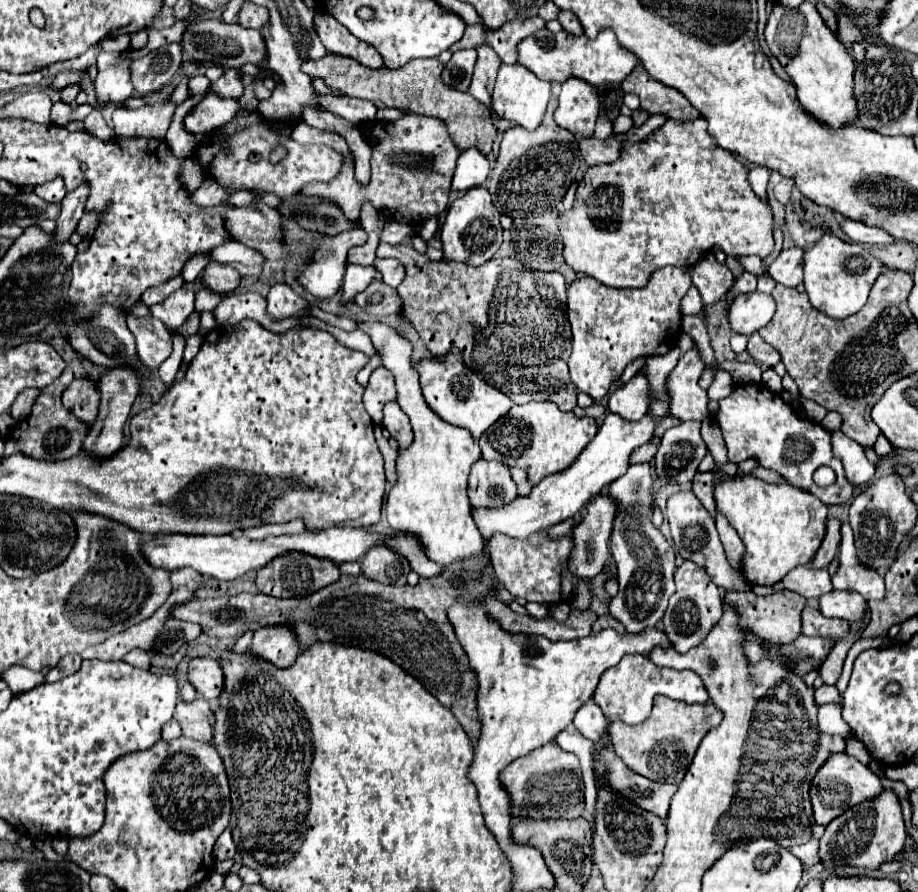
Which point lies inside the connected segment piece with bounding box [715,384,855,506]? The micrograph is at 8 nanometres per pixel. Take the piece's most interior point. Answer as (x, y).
(756, 423)

